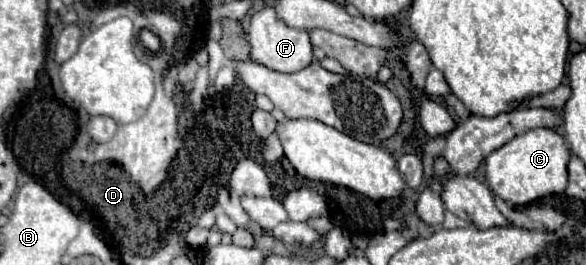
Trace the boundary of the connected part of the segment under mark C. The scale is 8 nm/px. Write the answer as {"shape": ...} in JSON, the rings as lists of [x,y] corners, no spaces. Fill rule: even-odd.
{"shape":[[[550,128],[528,130],[486,156],[486,182],[498,198],[514,206],[524,206],[548,194],[562,194],[568,184],[568,156],[566,140],[558,132]]]}

